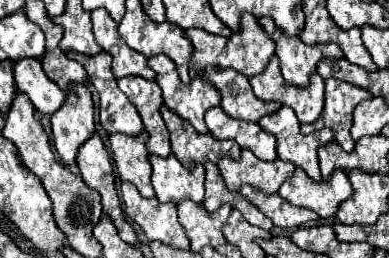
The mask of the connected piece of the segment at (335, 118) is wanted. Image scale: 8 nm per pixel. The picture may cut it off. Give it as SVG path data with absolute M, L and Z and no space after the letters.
M326 79L326 105L324 105L322 119L318 119L318 123L302 125L302 135L310 135L314 131L328 127L344 151L354 151L356 143L350 137L352 111L360 101L370 97L372 97L370 91L364 91L362 87L356 87L346 81Z

